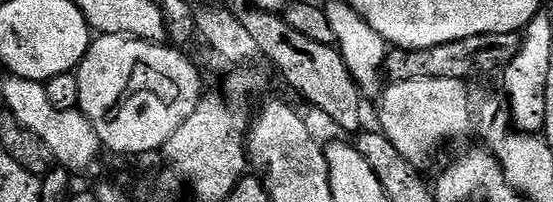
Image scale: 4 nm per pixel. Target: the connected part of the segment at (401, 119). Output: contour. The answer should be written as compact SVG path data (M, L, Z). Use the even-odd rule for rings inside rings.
M436 77L391 82L377 100L377 126L408 162L423 165L429 161L434 143L462 139L470 130L475 130L476 115L474 111L470 112L470 95L466 86L463 80L438 80Z

